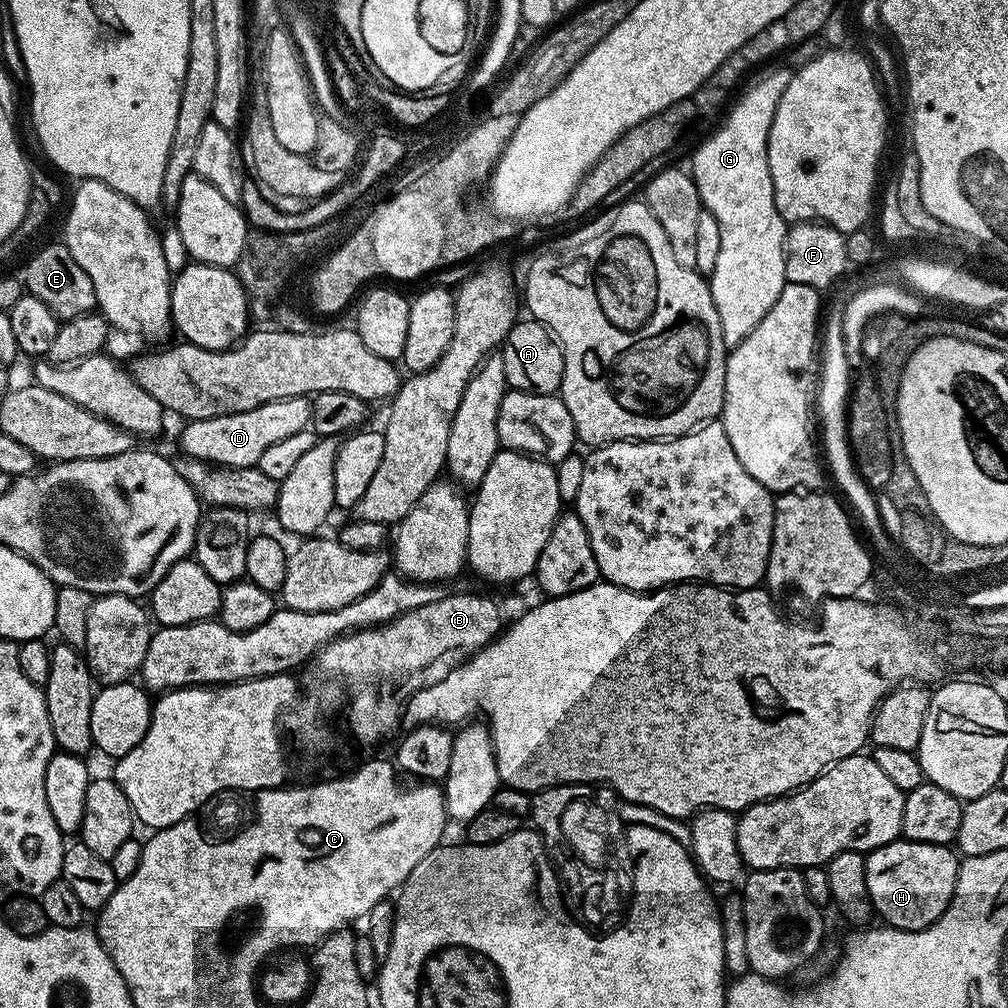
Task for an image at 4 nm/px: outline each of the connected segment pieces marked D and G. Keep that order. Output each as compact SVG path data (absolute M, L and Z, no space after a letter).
M303 396L282 398L278 402L254 406L254 410L246 410L242 414L189 420L180 432L181 453L211 464L251 468L259 465L262 450L274 446L274 442L282 442L282 438L290 438L290 434L298 434L302 429L309 427L311 422L312 405Z
M776 68L769 76L764 76L753 88L744 92L744 97L731 105L732 113L724 120L724 125L709 140L704 140L696 148L692 156L690 175L700 195L703 211L714 214L718 226L722 230L722 250L718 254L718 262L710 277L710 287L714 306L718 310L718 318L722 322L722 338L729 350L736 347L766 318L770 306L778 302L778 294L782 294L786 283L784 278L784 238L786 221L778 214L778 206L774 202L774 186L770 178L768 165L768 131L774 122L774 114L778 110L778 102L792 80L789 69Z

